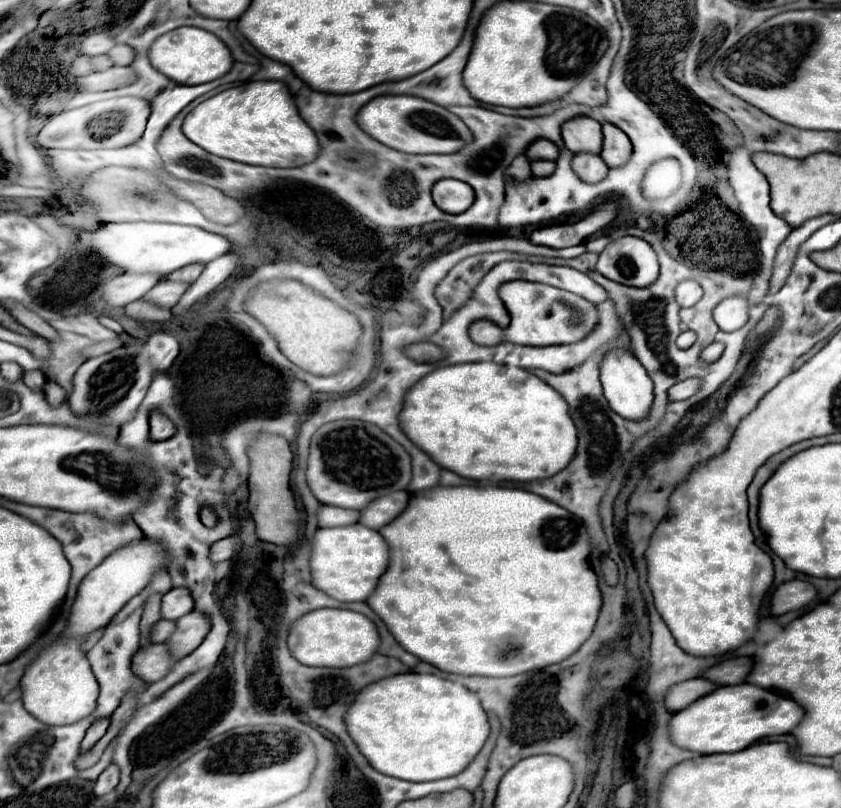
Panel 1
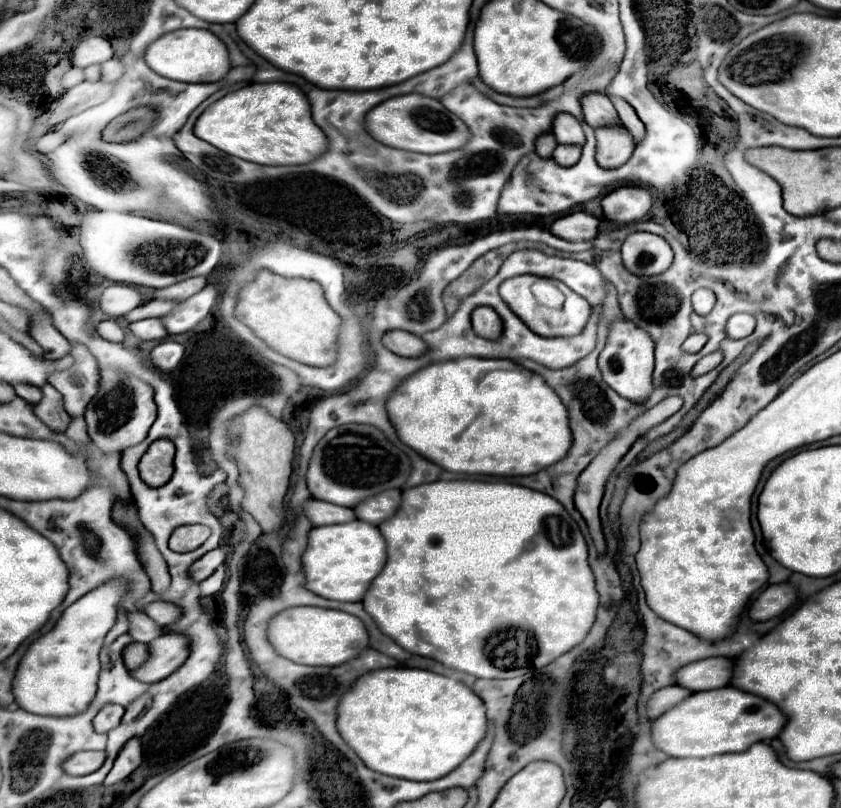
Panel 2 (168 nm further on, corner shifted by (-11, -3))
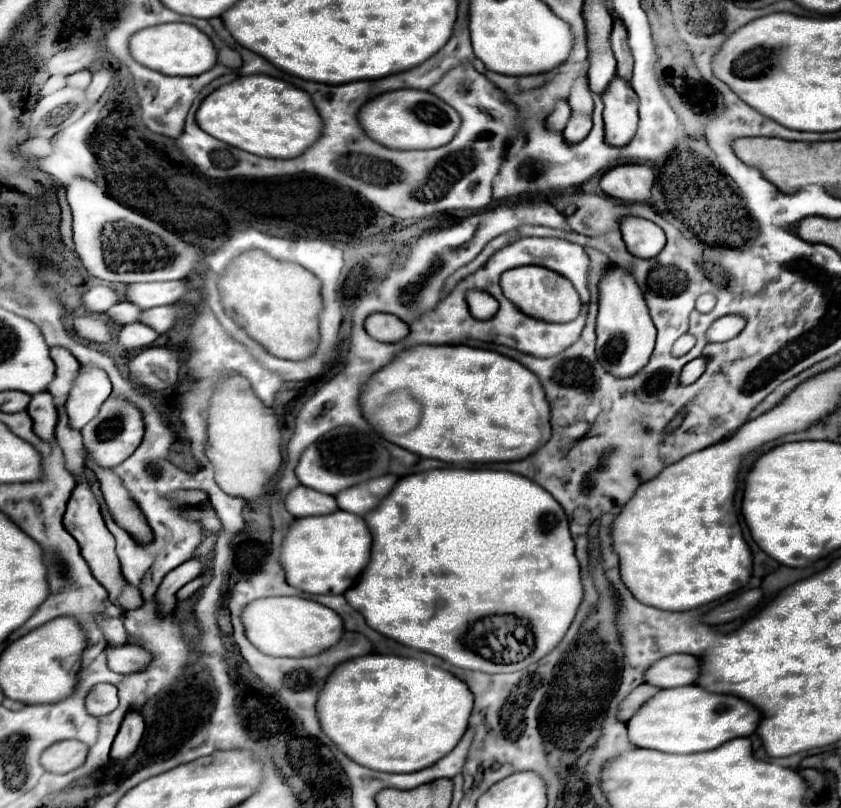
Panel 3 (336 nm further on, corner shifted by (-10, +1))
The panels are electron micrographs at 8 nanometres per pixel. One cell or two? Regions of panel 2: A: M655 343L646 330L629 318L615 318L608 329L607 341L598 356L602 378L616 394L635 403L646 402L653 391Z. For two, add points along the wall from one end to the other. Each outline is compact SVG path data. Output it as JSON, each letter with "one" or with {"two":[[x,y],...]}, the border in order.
{"A":"one"}

